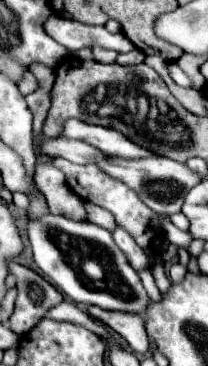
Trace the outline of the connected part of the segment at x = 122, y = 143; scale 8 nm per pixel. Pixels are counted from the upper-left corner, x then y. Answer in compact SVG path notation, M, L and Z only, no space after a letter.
M76 118L68 120L64 124L62 134L64 138L76 138L82 142L88 142L96 148L100 148L106 154L112 156L122 156L122 158L142 158L142 156L150 156L148 150L136 146L134 142L130 142L126 136L122 136L120 132L112 130L112 128L104 128L104 126L94 126L94 124L84 124Z

